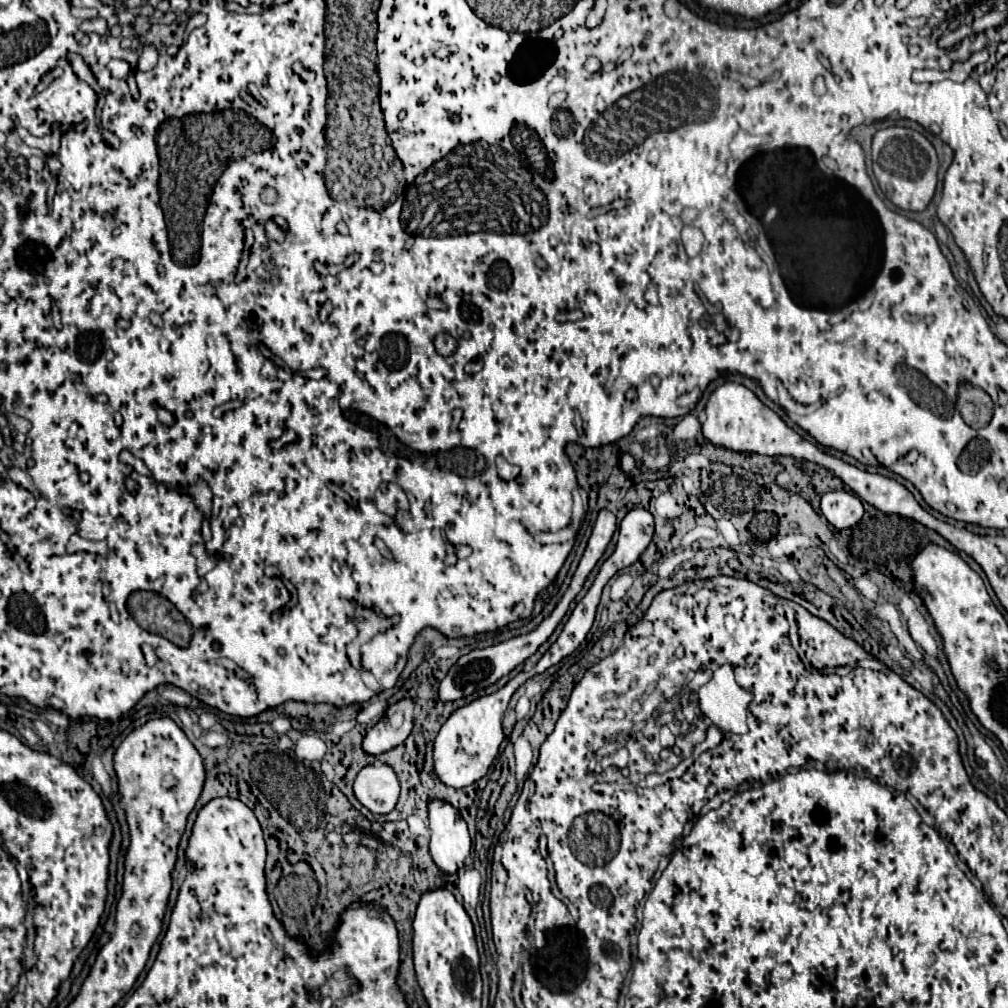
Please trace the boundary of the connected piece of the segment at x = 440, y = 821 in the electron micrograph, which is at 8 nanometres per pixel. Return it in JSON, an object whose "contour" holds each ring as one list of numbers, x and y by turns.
{"contour":[[443,801,429,803,429,823,431,857,445,875,455,875,459,869,463,869,465,859,471,855,467,823,457,809]]}

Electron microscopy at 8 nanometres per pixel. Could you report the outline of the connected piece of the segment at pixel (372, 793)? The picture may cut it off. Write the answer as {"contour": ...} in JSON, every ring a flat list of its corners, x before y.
{"contour":[[367,765,353,785,357,801,375,815,387,815,399,799,399,781,389,765]]}

